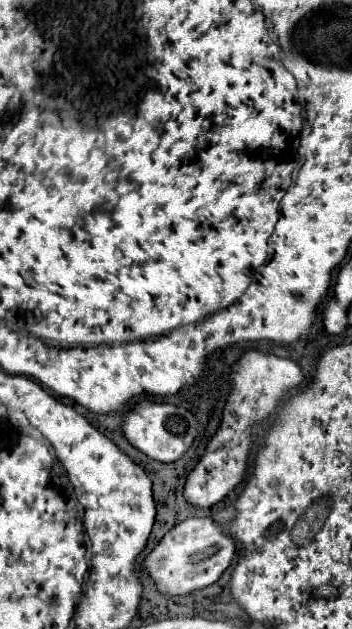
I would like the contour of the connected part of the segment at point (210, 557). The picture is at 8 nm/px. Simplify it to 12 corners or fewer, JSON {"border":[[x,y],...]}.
{"border":[[187,518],[143,562],[163,594],[215,584],[235,540]]}

